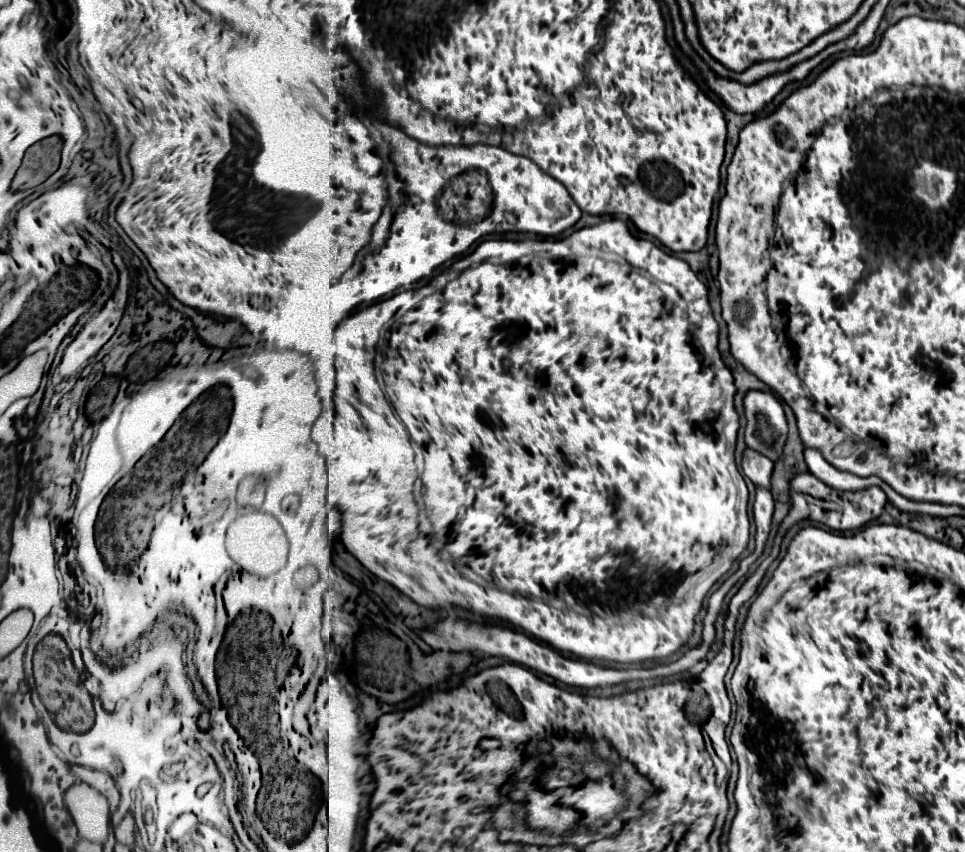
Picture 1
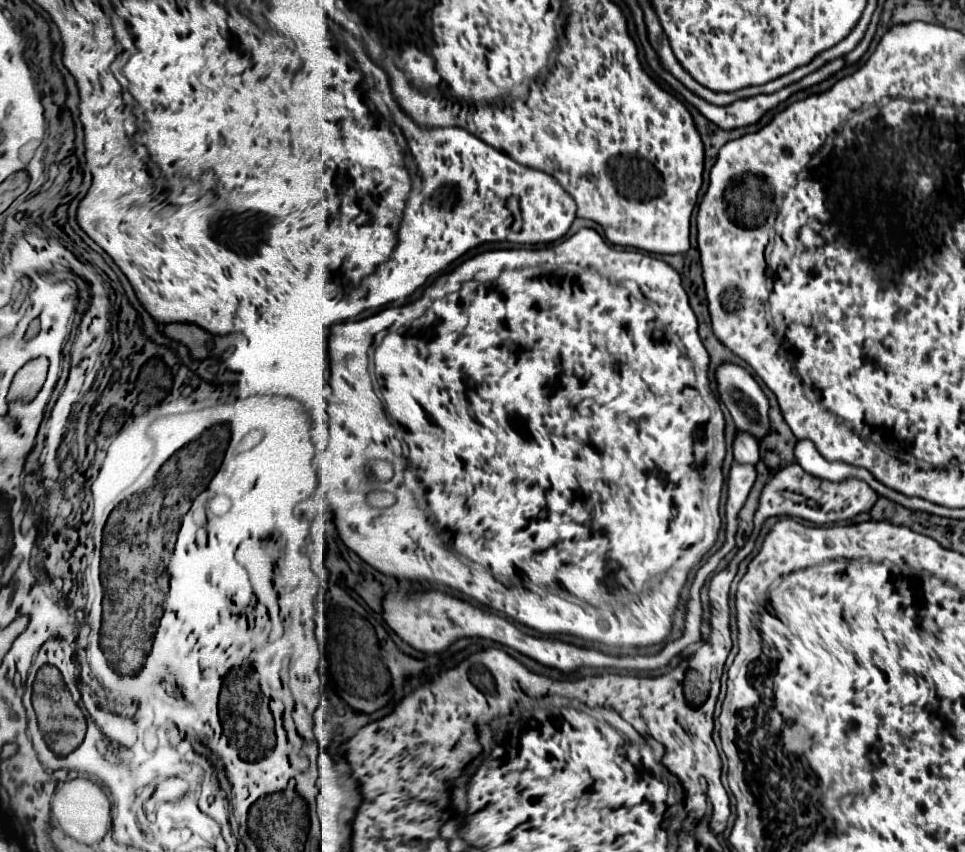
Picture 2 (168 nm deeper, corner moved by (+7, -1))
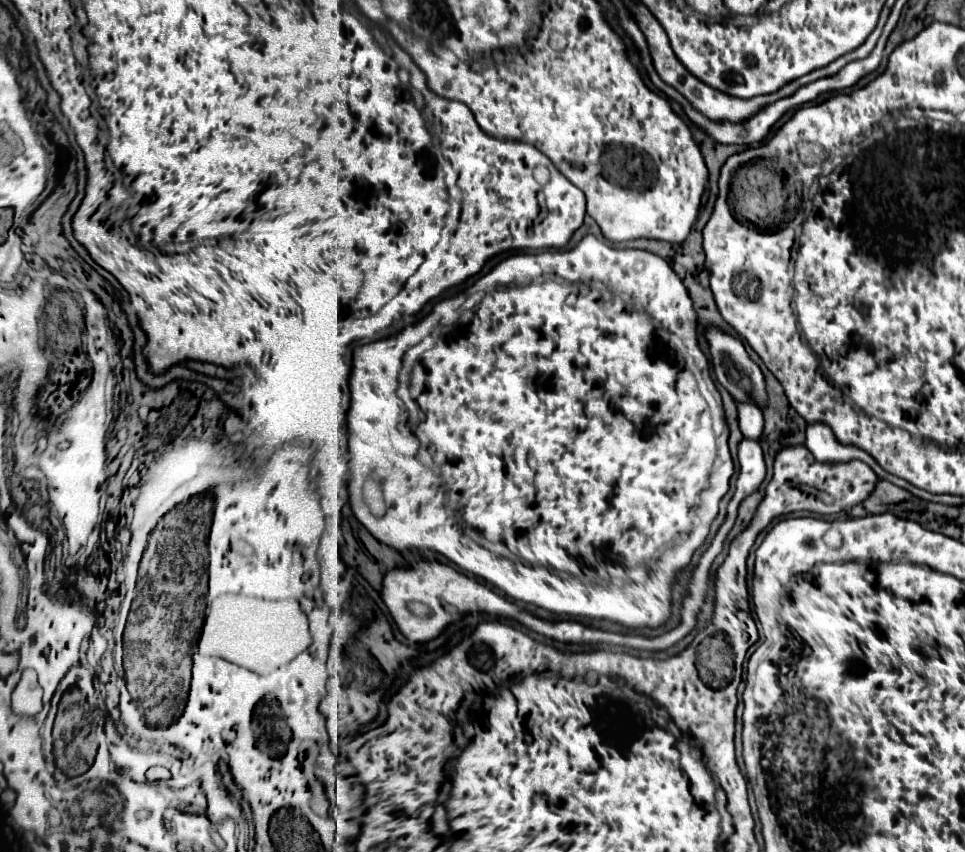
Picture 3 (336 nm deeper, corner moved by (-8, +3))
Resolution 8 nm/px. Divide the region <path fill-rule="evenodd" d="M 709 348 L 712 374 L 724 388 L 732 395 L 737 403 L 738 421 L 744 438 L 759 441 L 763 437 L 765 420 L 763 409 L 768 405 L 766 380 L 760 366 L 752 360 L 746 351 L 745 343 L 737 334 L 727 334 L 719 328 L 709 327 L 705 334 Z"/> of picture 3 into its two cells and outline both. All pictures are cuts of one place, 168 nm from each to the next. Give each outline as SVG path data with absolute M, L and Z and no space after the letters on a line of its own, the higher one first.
M709 327L705 334L709 348L712 374L724 388L732 395L736 403L751 402L758 408L765 409L768 405L768 394L766 393L766 380L760 366L752 360L746 351L745 343L737 334L727 334L719 328Z
M751 402L737 403L738 421L741 434L744 438L759 441L763 437L765 420L763 409Z

